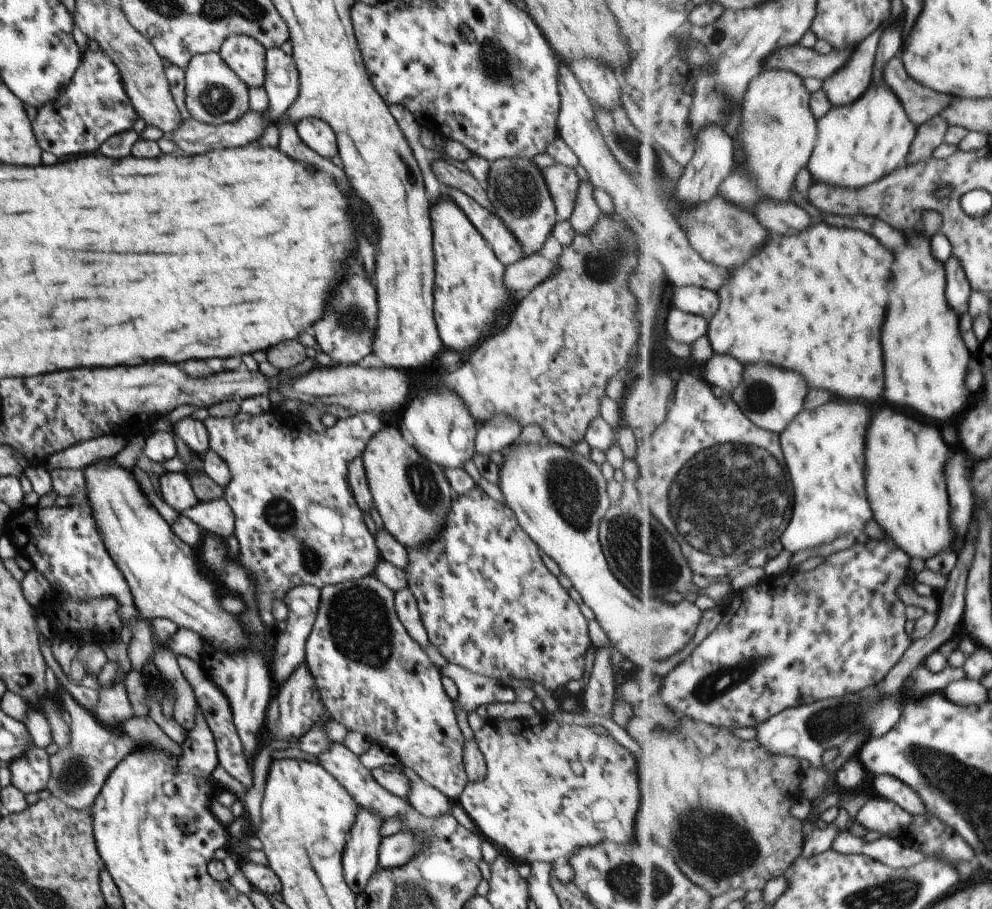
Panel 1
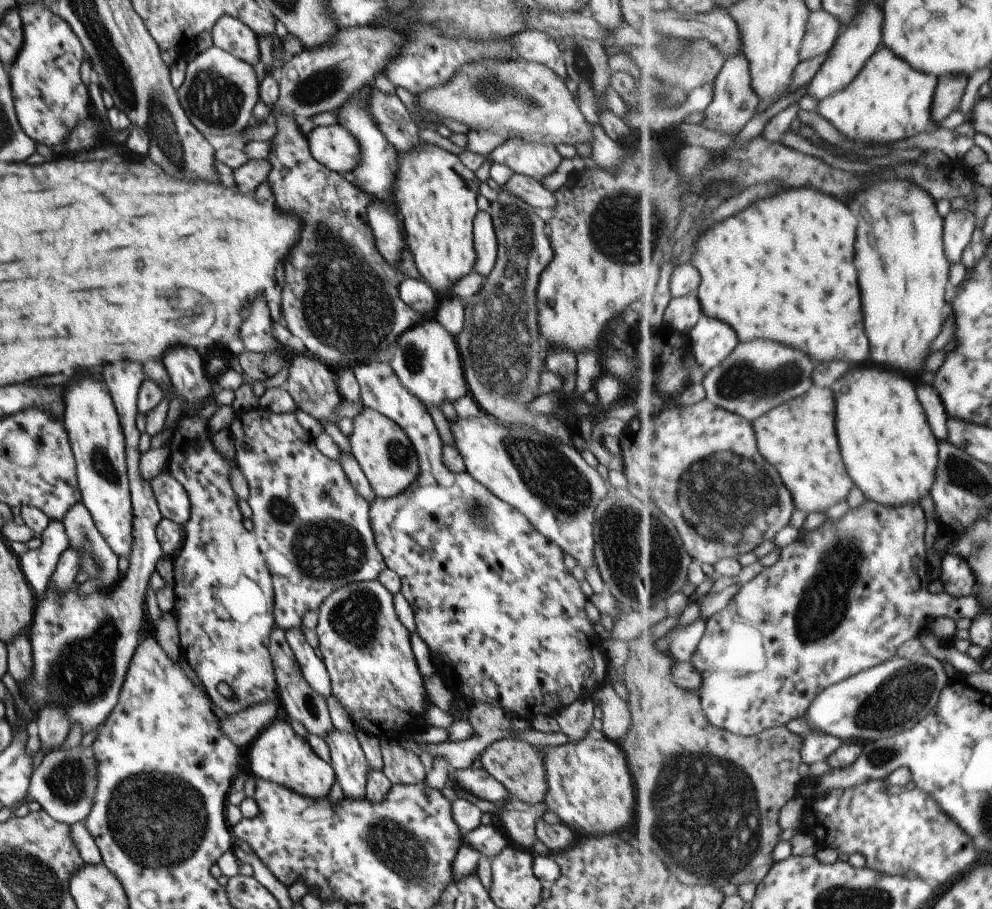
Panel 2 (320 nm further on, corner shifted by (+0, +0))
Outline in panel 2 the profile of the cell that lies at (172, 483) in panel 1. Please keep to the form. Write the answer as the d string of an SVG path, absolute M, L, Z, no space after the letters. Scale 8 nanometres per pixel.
M159 473L149 483L161 518L178 525L185 524L190 506L183 487L169 473Z

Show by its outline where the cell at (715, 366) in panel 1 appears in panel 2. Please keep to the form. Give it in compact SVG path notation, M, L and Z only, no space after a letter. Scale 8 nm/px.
M705 314L689 335L695 360L704 372L712 371L723 363L740 343L737 331L729 324Z

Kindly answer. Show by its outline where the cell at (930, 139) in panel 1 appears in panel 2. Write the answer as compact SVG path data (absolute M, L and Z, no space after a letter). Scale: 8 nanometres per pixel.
M967 74L938 77L936 98L932 106L932 115L937 124L940 124L944 118L947 118L955 109L958 109L959 102L965 94L967 82L969 82Z

